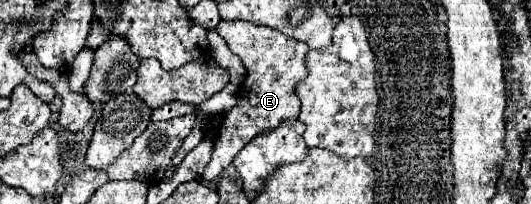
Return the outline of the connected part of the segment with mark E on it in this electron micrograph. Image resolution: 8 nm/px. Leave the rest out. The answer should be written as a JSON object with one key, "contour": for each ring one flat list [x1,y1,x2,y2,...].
{"contour":[[221,21,217,25,217,33,229,43,229,49,241,57,247,79,239,87,239,99,237,105,225,115,223,127,215,139,211,161,207,163,201,179,203,181,215,181,223,175,225,169,229,169,233,157,259,133,265,133,273,127,277,127,285,119,297,119,299,117,299,97,295,95,295,85,305,79,307,67,305,67,305,55,309,51,309,45,297,39,289,39,277,29,265,27,265,25,253,25,247,21]]}

